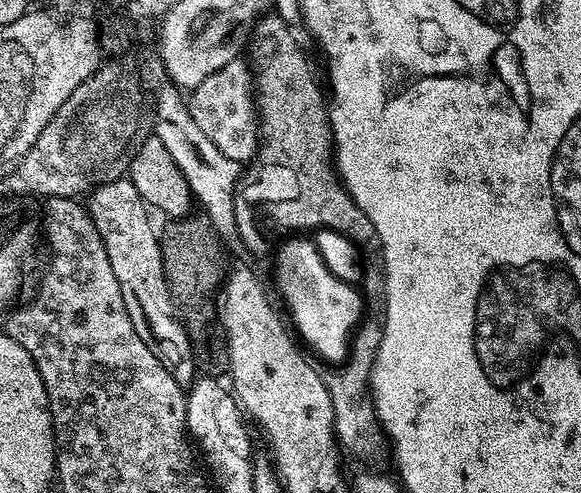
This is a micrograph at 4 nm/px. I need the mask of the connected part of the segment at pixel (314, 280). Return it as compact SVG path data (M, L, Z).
M289 237L275 255L275 285L289 304L291 319L300 337L317 357L330 364L344 362L349 353L349 333L363 311L363 301L354 284L343 282L325 265L312 238Z

